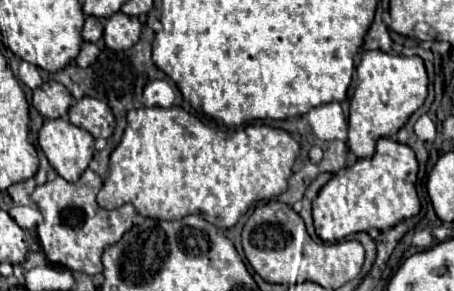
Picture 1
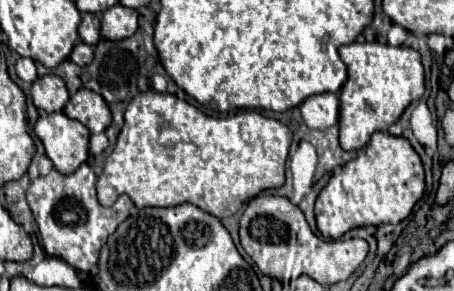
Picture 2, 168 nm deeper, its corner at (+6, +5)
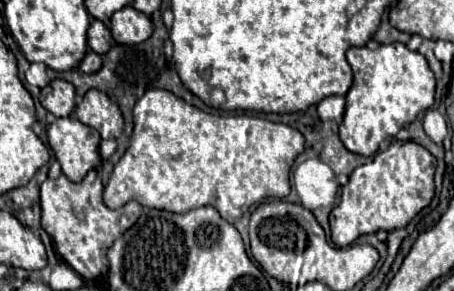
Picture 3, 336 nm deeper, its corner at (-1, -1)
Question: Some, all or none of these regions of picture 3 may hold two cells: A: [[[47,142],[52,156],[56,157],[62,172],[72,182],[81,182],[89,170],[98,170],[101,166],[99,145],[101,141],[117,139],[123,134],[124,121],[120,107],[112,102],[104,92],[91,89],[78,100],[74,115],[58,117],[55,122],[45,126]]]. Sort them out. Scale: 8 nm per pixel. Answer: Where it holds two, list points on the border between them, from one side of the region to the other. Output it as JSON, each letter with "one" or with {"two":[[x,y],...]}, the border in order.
{"A":{"two":[[73,116],[93,127],[98,132],[101,140]]}}

